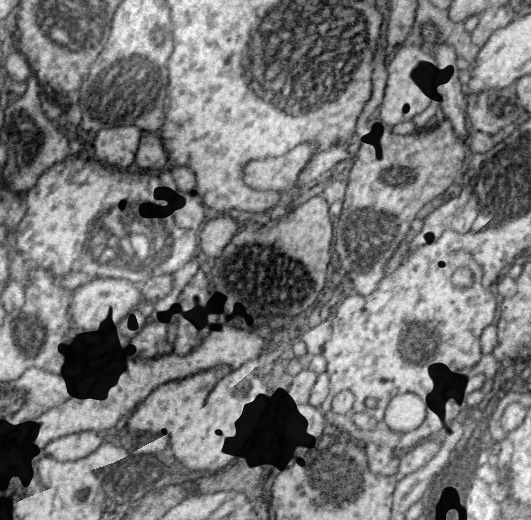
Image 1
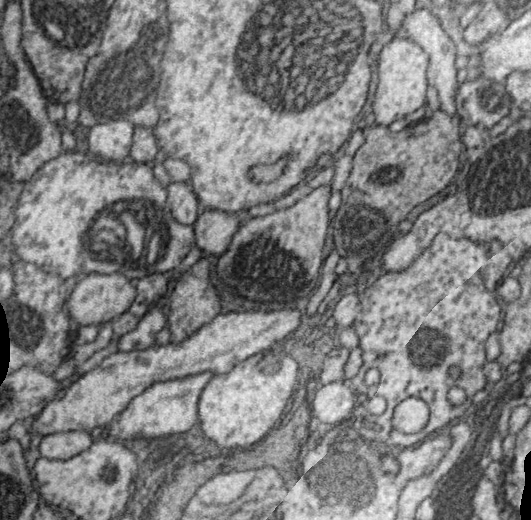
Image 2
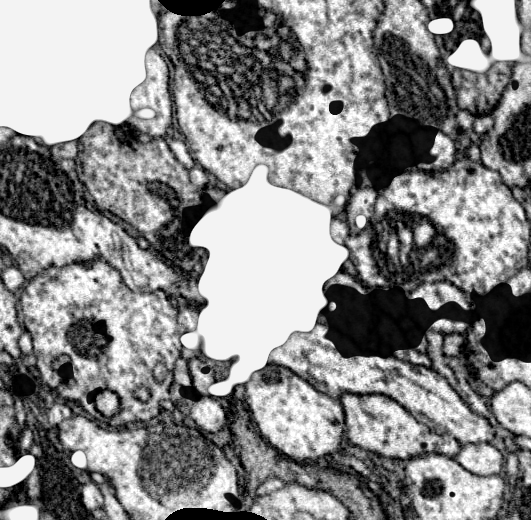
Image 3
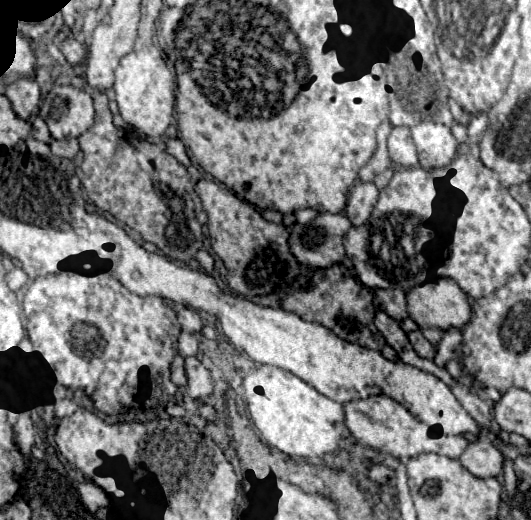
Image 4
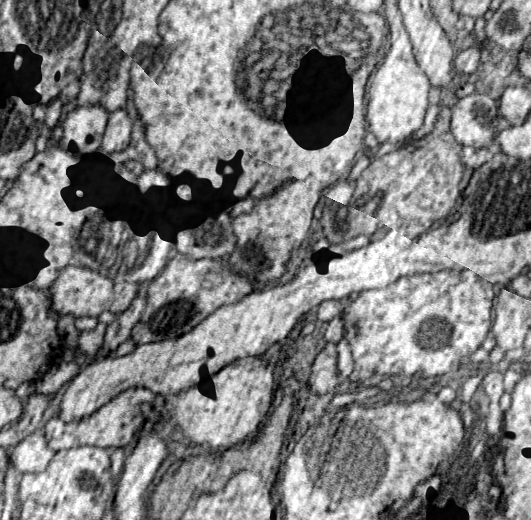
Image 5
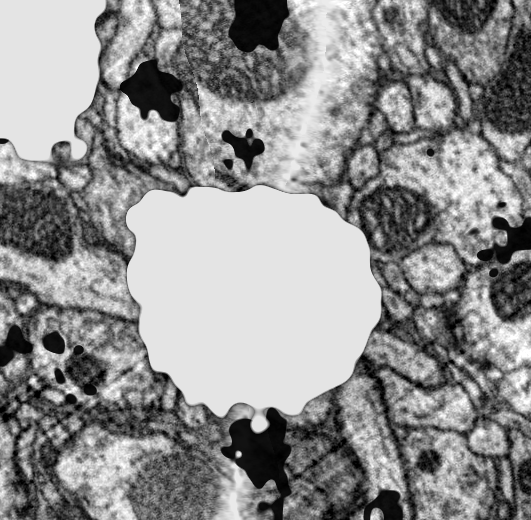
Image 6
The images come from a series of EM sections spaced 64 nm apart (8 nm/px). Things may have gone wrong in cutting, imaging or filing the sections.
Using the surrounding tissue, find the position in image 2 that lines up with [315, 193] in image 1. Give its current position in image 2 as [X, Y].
[310, 190]

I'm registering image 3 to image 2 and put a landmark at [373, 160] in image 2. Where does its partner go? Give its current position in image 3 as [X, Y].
[169, 173]

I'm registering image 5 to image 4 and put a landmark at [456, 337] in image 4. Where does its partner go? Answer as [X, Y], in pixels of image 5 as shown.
[61, 329]

